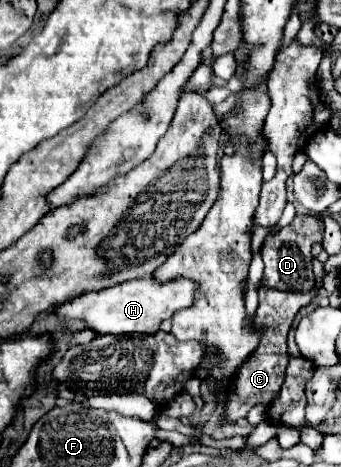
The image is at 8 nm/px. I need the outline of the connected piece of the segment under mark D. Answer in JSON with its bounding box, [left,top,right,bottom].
[261,213,323,293]

